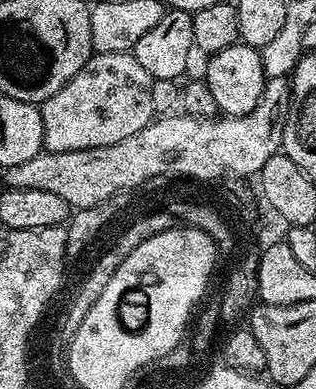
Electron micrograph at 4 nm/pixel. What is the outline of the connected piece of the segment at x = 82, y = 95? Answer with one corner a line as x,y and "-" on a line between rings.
97,53
52,97
40,104
44,137
42,146
48,151
79,151
80,149
96,149
116,145
124,141
124,137
132,137
132,133
140,133
155,118
152,109
152,85
148,69
136,61
133,53

